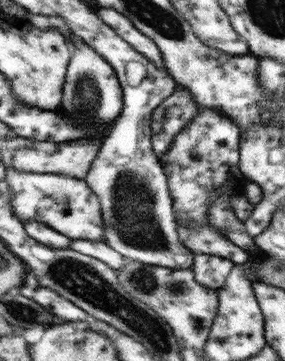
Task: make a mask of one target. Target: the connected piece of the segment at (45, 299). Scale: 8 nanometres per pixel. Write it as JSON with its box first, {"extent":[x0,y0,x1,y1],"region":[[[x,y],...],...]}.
{"extent":[31,286,88,322],"region":[[[39,286],[35,288],[31,299],[53,316],[67,322],[81,322],[81,320],[85,321],[88,317],[88,314],[77,308],[75,304],[45,287]]]}

